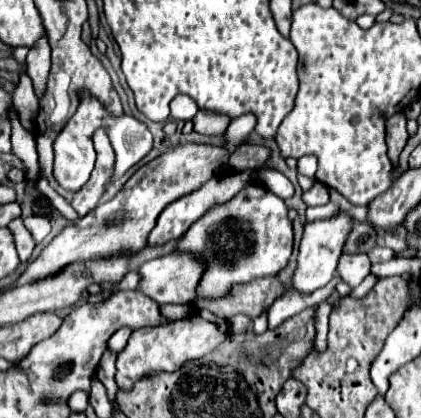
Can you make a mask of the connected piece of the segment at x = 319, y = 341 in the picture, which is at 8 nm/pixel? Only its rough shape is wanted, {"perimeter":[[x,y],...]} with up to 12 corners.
{"perimeter":[[327,302],[317,306],[315,314],[315,347],[327,348],[329,315]]}

